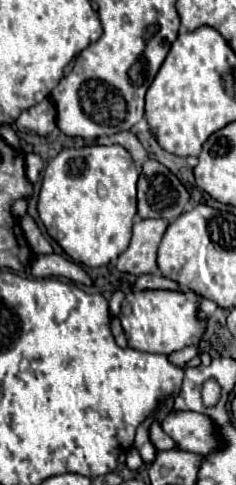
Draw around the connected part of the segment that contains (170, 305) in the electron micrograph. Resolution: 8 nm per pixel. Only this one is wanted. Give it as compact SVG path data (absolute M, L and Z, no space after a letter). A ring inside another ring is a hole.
M134 291L122 301L118 315L128 339L128 347L148 353L170 355L188 345L198 345L206 323L198 319L200 297L192 291Z

